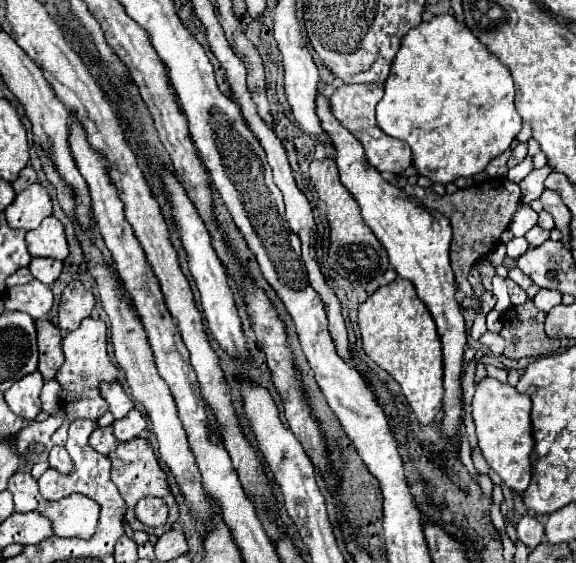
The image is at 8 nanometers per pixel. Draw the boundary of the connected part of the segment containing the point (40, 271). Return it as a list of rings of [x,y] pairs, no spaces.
[[[33,257],[29,263],[29,271],[35,279],[39,279],[45,285],[53,285],[53,281],[59,277],[63,263],[57,259],[37,259]]]

